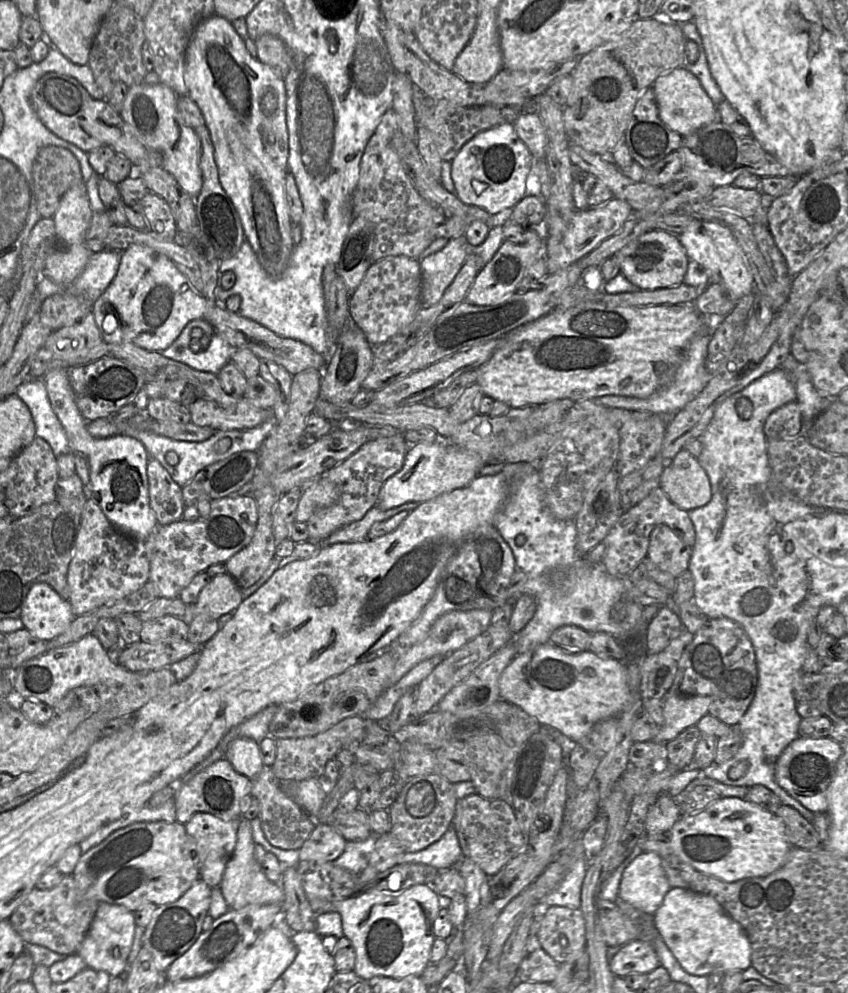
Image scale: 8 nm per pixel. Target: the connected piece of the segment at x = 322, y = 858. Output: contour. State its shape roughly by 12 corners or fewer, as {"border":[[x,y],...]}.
{"border":[[317,823],[299,861],[336,860],[347,841],[330,823]]}

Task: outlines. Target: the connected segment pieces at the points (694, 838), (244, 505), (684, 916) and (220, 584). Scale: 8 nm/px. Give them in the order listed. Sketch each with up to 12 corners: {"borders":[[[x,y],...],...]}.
{"borders":[[[737,797],[680,817],[673,855],[728,883],[774,873],[780,817]],[[251,494],[212,500],[208,517],[156,526],[150,578],[179,598],[200,572],[247,546]],[[671,887],[654,914],[691,975],[751,967],[746,932],[709,895]],[[227,572],[214,576],[183,620],[219,619],[243,601],[243,588]]]}

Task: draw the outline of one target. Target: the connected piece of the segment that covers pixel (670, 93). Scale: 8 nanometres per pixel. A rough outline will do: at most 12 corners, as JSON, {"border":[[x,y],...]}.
{"border":[[684,66],[653,89],[661,119],[683,137],[718,119]]}

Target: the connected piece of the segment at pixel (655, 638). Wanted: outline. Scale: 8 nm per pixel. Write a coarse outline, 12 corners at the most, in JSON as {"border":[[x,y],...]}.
{"border":[[662,606],[647,628],[649,654],[663,651],[683,629],[672,606]]}

